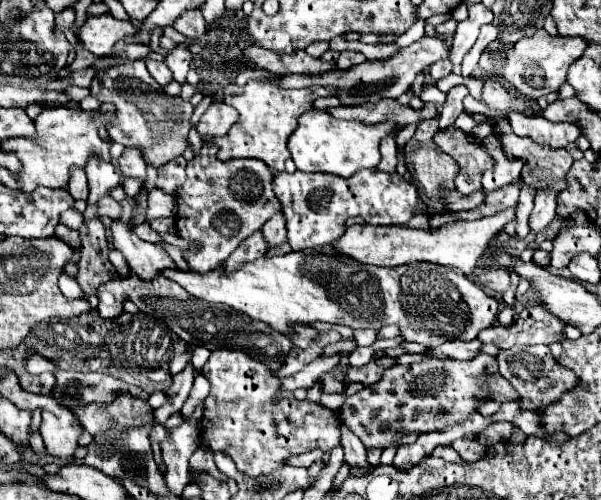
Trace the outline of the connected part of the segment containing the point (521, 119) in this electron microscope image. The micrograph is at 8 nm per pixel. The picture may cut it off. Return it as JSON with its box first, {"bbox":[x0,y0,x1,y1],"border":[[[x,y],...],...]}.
{"bbox":[509,112,581,150],"border":[[[517,112],[509,114],[509,124],[517,136],[527,136],[527,138],[535,140],[537,144],[547,144],[547,146],[551,146],[551,150],[565,148],[567,144],[575,142],[581,134],[575,124],[551,122],[543,116],[527,118]]]}

